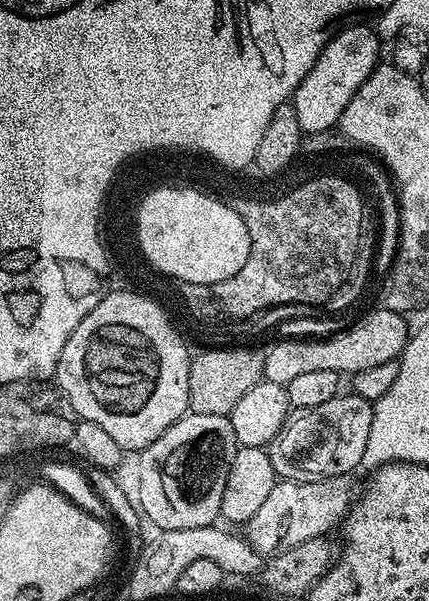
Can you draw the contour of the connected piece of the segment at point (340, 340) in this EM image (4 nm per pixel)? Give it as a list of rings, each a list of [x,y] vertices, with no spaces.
[[[377,306],[374,312],[366,314],[362,320],[354,322],[350,328],[337,332],[334,336],[306,339],[278,339],[278,344],[268,353],[264,353],[264,379],[276,384],[287,385],[299,374],[315,370],[335,370],[338,374],[356,374],[371,370],[371,366],[380,366],[382,362],[398,359],[407,346],[411,327],[404,315],[392,312],[384,306]]]

